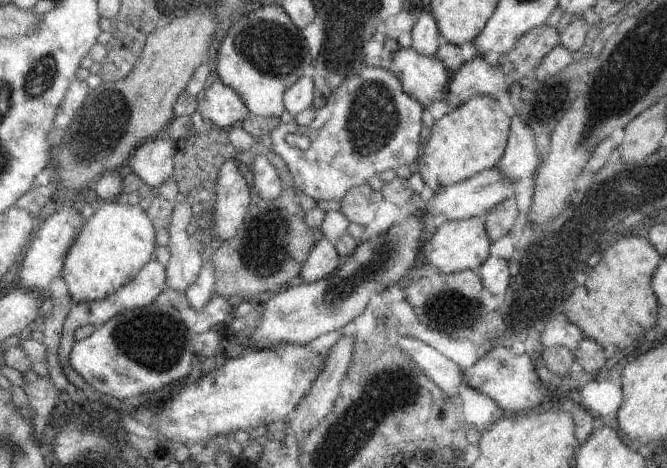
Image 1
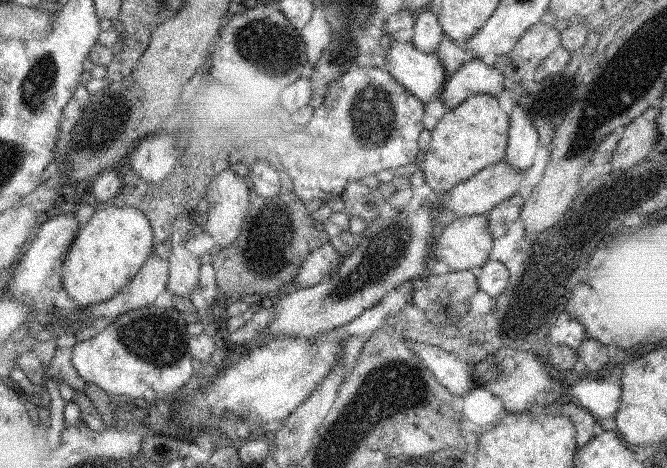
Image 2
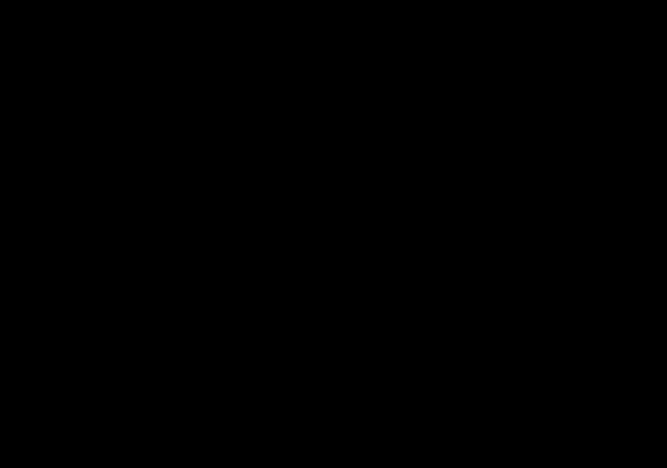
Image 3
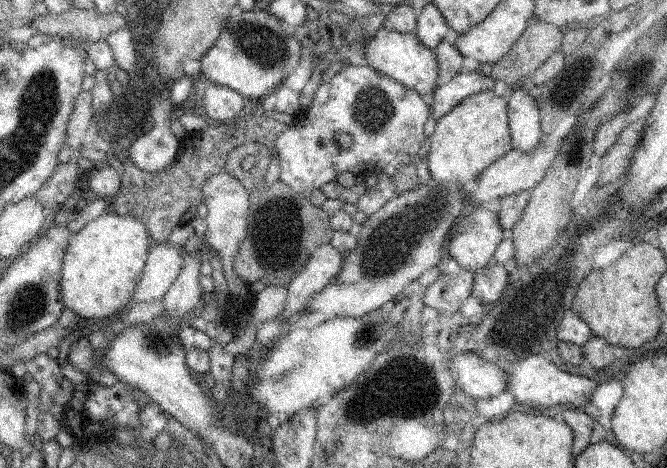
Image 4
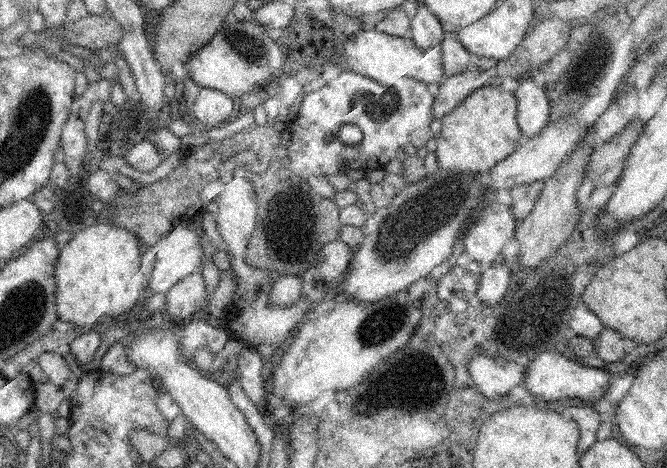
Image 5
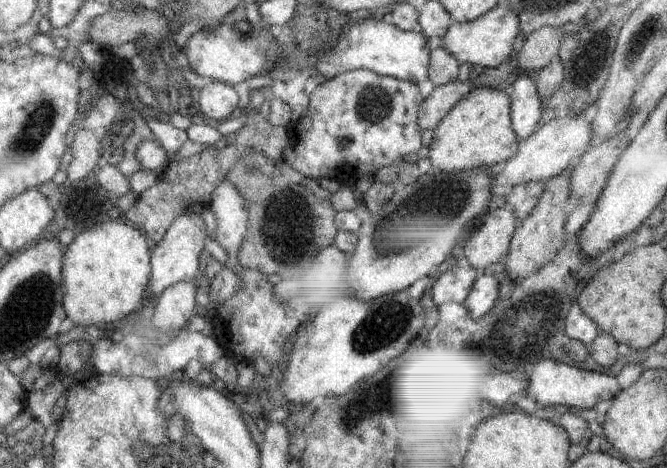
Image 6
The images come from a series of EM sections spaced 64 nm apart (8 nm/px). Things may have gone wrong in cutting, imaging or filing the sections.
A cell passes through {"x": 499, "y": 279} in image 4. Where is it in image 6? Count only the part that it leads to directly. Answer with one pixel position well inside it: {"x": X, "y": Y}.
{"x": 480, "y": 298}

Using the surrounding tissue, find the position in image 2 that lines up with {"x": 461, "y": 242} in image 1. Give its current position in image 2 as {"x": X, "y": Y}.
{"x": 461, "y": 242}

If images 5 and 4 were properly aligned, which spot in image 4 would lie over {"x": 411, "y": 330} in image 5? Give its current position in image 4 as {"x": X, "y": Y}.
{"x": 404, "y": 336}

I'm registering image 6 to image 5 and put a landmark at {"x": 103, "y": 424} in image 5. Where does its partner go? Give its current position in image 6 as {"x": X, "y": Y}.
{"x": 96, "y": 430}

